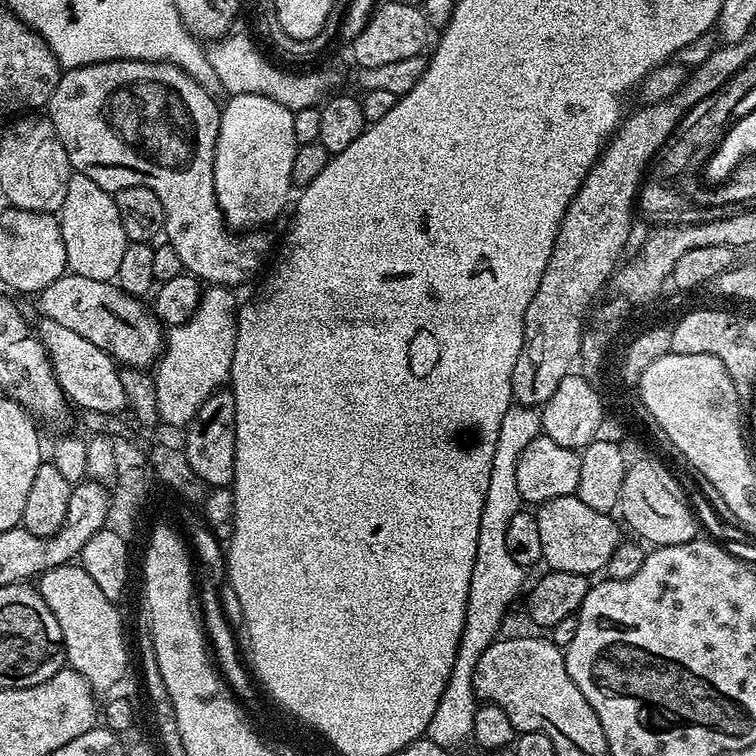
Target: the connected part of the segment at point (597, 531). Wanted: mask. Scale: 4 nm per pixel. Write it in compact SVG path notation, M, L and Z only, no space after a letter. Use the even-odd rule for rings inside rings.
M563 495L562 498L537 505L534 515L541 537L543 563L551 571L582 573L587 576L599 573L622 540L619 523L609 513L591 510L576 495Z

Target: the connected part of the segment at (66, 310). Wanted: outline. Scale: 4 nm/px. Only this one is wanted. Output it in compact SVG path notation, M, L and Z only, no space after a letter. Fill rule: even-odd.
M65 272L58 277L50 286L39 293L41 315L47 319L58 322L60 326L65 326L66 330L71 330L74 334L79 334L86 338L88 342L98 346L107 353L119 365L124 364L132 368L153 367L160 359L165 346L164 326L155 316L155 311L144 304L139 297L126 294L119 285L113 281L85 278L81 275L74 275Z

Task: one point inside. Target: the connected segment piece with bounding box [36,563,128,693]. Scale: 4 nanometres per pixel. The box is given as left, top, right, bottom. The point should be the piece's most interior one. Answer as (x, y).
(93, 634)

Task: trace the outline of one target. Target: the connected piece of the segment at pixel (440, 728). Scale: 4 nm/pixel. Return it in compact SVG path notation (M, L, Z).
M513 406L506 410L502 418L502 426L498 426L498 446L494 446L494 462L490 466L490 486L486 486L486 502L482 506L482 522L478 525L478 554L474 554L474 574L470 574L470 594L466 602L466 622L462 630L460 645L454 658L454 666L450 670L450 678L446 682L446 690L442 690L442 698L438 698L438 706L434 710L434 718L430 718L426 736L435 744L453 746L467 741L472 734L474 714L478 697L473 688L474 666L478 666L478 658L501 635L500 623L508 612L508 607L516 600L516 595L526 588L524 576L526 570L510 558L510 550L506 550L506 530L510 526L510 518L522 511L522 501L518 494L518 458L530 442L542 432L541 409Z

